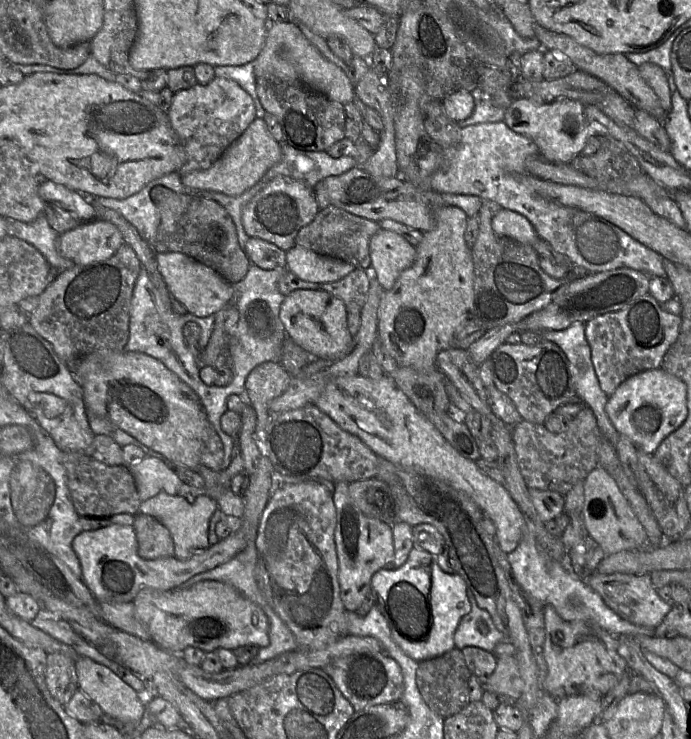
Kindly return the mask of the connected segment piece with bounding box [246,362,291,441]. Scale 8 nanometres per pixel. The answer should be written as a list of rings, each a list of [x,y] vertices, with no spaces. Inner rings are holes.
[[[266,362],[257,366],[247,377],[248,400],[257,413],[255,437],[261,441],[273,416],[269,411],[269,404],[287,389],[290,377],[282,365],[276,362]]]

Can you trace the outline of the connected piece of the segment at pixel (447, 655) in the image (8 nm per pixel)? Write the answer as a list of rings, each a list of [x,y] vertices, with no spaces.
[[[454,647],[435,658],[418,663],[416,685],[425,704],[442,718],[447,718],[461,711],[468,703],[468,670],[462,650]]]

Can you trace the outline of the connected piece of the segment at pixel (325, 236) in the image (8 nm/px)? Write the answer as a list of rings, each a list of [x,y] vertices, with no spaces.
[[[329,205],[320,209],[314,220],[300,229],[295,244],[318,254],[346,261],[355,268],[367,270],[371,266],[369,243],[380,229],[378,222],[355,216],[343,209]]]

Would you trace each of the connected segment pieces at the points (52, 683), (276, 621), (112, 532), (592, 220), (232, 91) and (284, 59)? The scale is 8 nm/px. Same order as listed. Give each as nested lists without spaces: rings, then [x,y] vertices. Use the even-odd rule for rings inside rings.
[[[61,653],[47,654],[45,682],[50,694],[63,706],[79,689],[72,658]]]
[[[268,602],[261,607],[266,613],[269,622],[270,643],[259,648],[256,658],[252,663],[262,663],[275,658],[283,653],[298,649],[295,636],[286,623],[276,614]]]
[[[112,525],[95,531],[82,531],[74,538],[72,549],[82,567],[82,580],[97,602],[129,603],[144,588],[171,590],[201,572],[229,562],[245,549],[245,538],[239,530],[185,560],[175,556],[145,560],[138,554],[133,525]]]
[[[502,121],[466,126],[461,129],[459,143],[450,148],[442,148],[443,161],[429,180],[429,186],[437,193],[477,196],[482,200],[493,201],[502,209],[524,216],[537,235],[548,243],[557,253],[567,256],[572,263],[591,273],[598,273],[627,267],[647,273],[651,277],[667,277],[664,257],[631,237],[608,220],[578,208],[566,207],[537,195],[521,182],[525,173],[525,160],[538,155],[537,145],[528,137],[517,134]]]
[[[216,76],[207,85],[197,83],[174,93],[168,116],[185,151],[186,160],[177,171],[184,176],[210,168],[256,118],[256,106],[253,98],[237,82]]]
[[[293,21],[269,22],[265,43],[255,59],[254,76],[255,79],[277,78],[301,83],[343,105],[356,101],[354,86],[347,74],[326,59]]]

